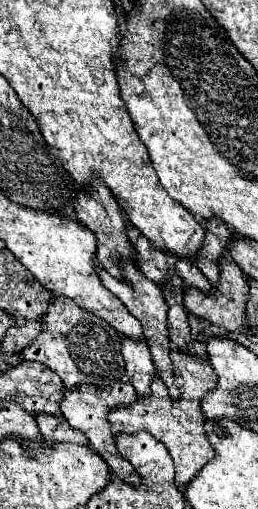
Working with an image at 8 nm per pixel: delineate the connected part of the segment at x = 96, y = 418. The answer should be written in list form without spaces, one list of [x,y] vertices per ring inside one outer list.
[[[116,381],[114,385],[78,385],[78,389],[74,389],[74,391],[68,391],[66,389],[64,391],[64,397],[60,401],[60,411],[66,417],[66,421],[72,427],[80,429],[88,437],[88,441],[94,447],[94,451],[108,463],[110,471],[118,479],[122,479],[122,481],[126,481],[130,485],[138,485],[140,483],[140,477],[134,471],[134,467],[124,457],[120,457],[116,453],[116,443],[114,443],[114,433],[112,433],[110,423],[108,423],[108,413],[114,407],[122,407],[122,405],[134,403],[136,397],[138,397],[136,395],[136,389],[128,381]]]

